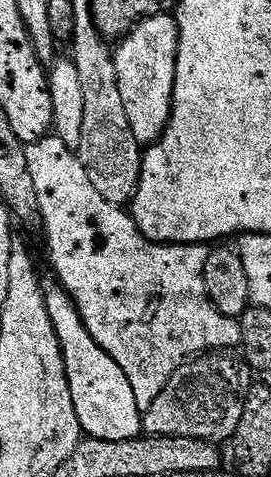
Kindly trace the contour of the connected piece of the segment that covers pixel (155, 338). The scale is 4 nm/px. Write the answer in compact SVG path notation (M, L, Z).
M56 134L45 136L33 144L26 144L25 153L27 154L27 167L31 170L31 178L35 182L35 198L39 198L41 224L43 229L45 228L45 240L49 243L49 260L53 263L54 270L57 271L58 277L56 276L56 279L62 288L69 291L70 298L77 303L77 309L91 334L91 338L95 338L95 342L99 342L99 346L103 346L103 350L107 350L107 354L111 354L111 358L115 358L115 362L119 362L123 374L127 374L127 382L131 382L131 390L135 390L135 402L139 402L141 409L149 408L151 402L155 402L155 398L159 398L159 394L163 390L163 386L167 386L171 374L175 374L177 367L184 364L186 360L194 359L210 350L233 350L233 347L236 349L240 345L240 323L232 316L219 314L219 310L215 310L215 306L210 304L209 295L205 292L205 263L210 254L210 249L206 245L147 242L144 234L137 229L132 215L124 207L107 202L107 198L103 198L103 194L99 194L99 190L95 190L95 186L91 186L91 178L87 178L87 170L83 166L80 155L75 154L74 149L69 148L67 142L63 142L63 138L59 138Z

